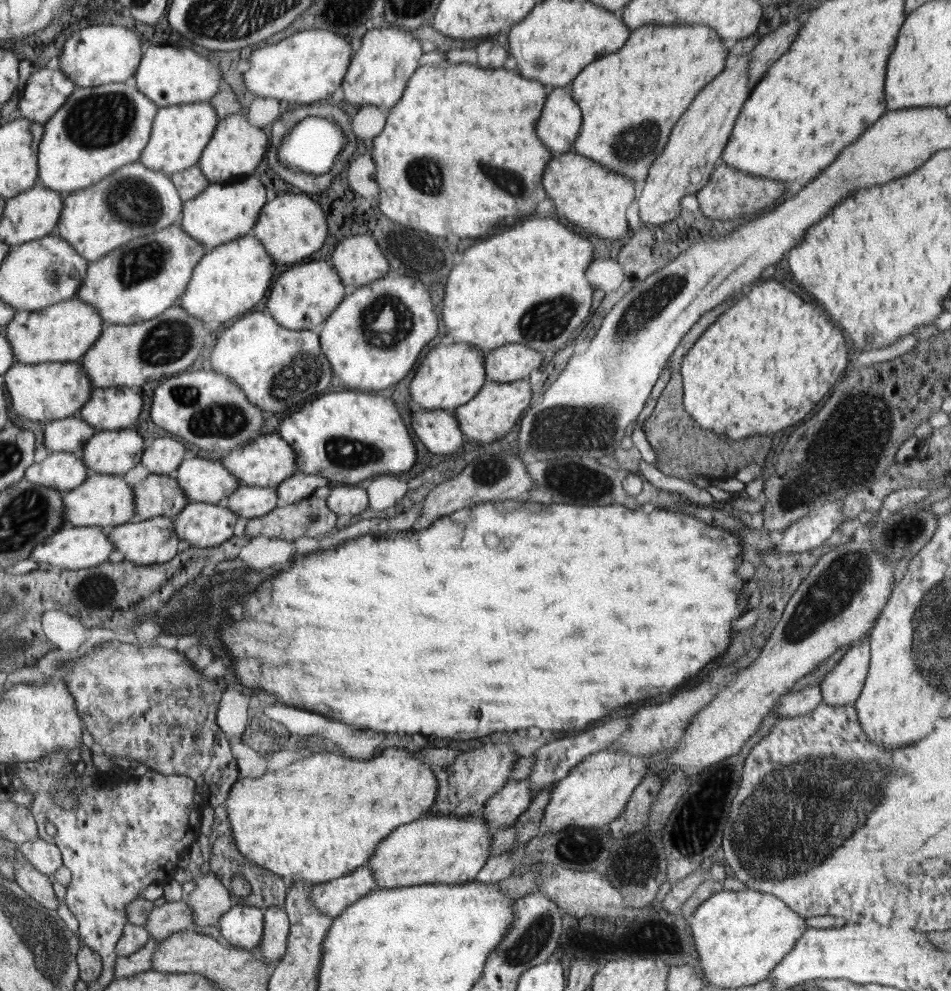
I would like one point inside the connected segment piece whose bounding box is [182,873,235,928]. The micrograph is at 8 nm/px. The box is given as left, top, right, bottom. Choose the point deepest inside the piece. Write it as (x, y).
(210, 899)

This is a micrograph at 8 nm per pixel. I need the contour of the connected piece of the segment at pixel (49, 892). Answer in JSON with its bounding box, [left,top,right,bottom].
[13,857,60,912]

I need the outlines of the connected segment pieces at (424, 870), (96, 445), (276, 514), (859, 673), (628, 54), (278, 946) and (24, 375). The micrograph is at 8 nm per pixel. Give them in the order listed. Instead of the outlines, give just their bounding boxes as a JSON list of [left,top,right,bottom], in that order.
[[367,814,494,889],[81,430,144,475],[245,495,337,543],[822,639,871,706],[571,24,728,189],[256,905,290,964],[4,361,92,420]]

